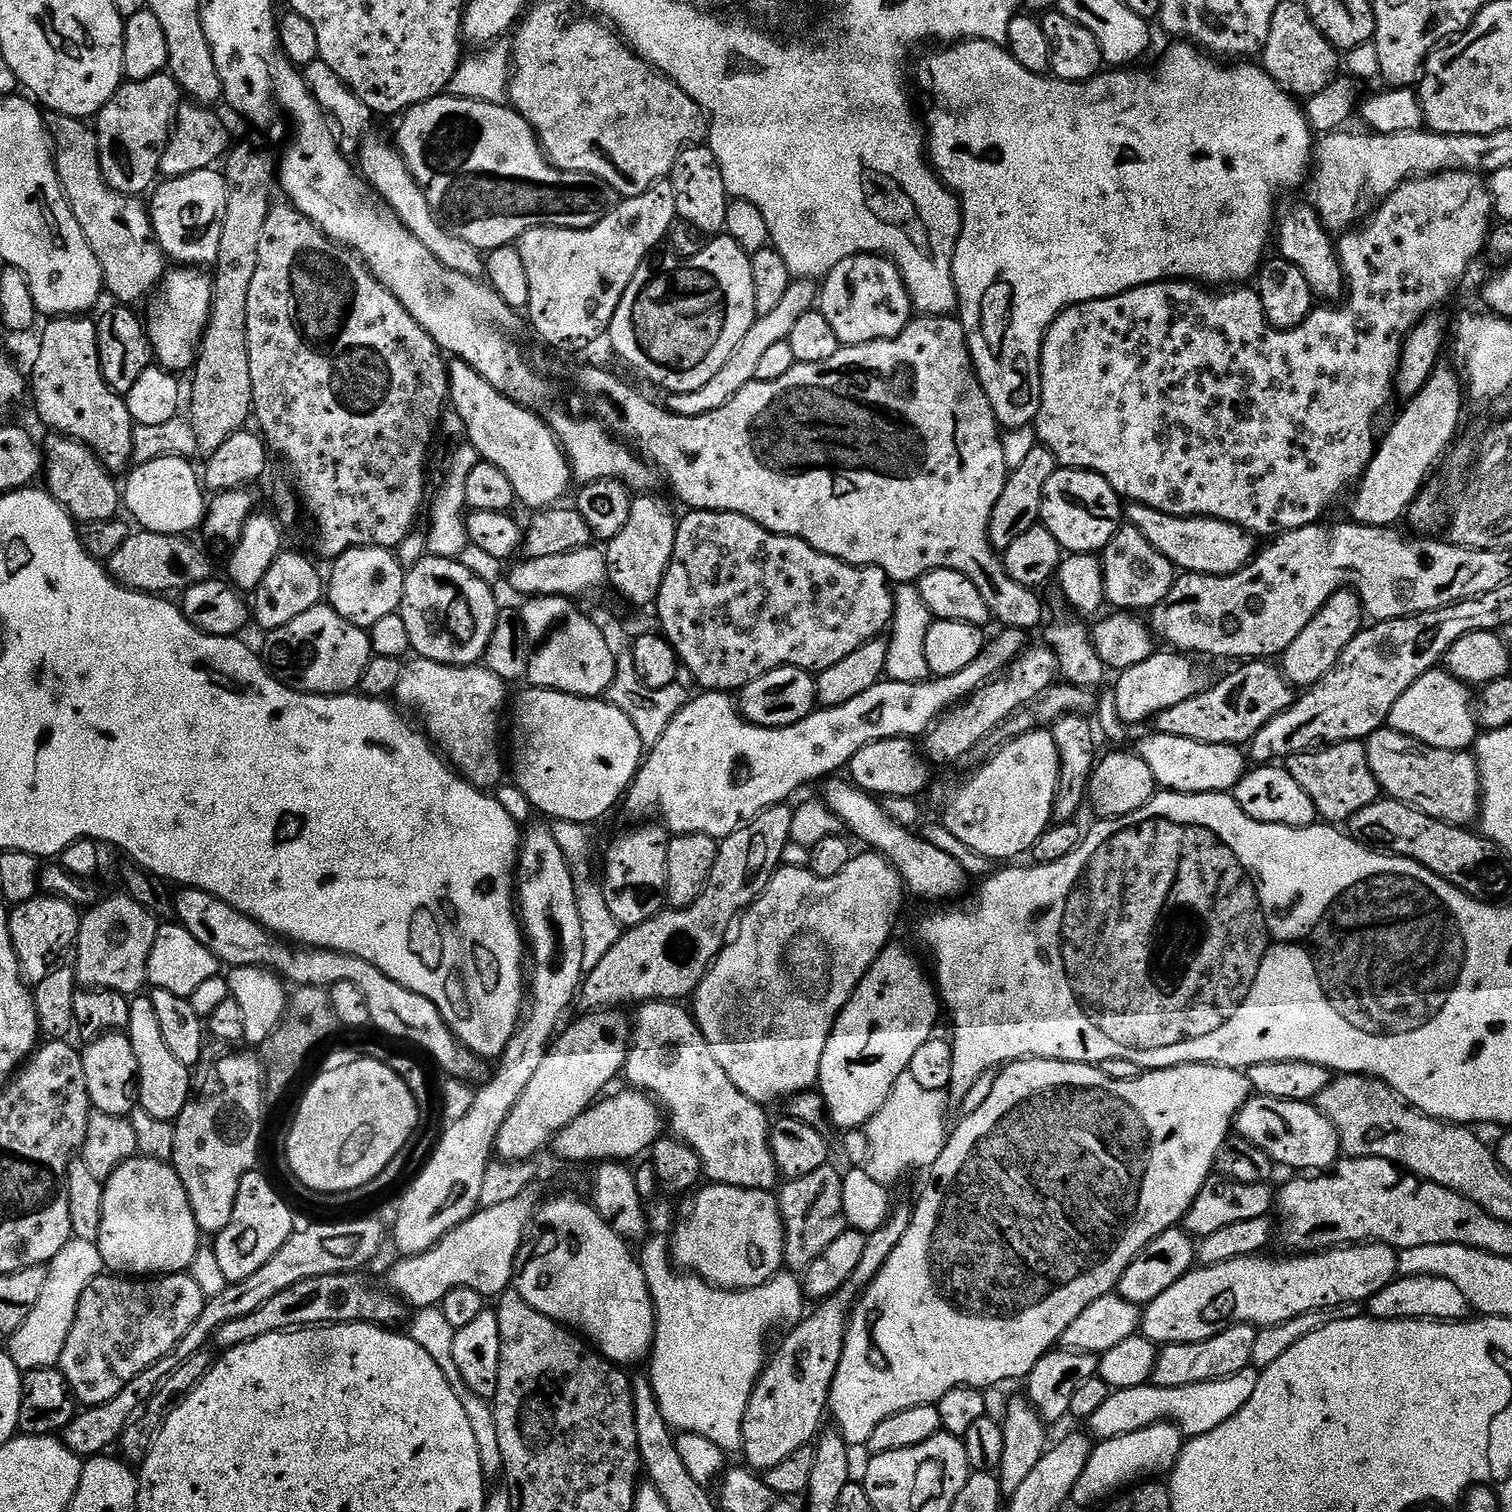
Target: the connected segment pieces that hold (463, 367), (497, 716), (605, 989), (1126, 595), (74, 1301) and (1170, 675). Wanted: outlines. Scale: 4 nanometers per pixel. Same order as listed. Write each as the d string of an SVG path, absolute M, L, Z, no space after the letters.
M453 359L448 364L448 391L451 407L464 424L467 443L475 446L476 455L483 463L498 466L498 470L510 478L510 486L514 486L514 494L521 505L543 510L563 501L560 499L574 484L572 468L543 415L506 399L465 360Z
M412 658L404 664L402 674L398 678L394 700L401 709L409 713L417 712L424 719L422 728L428 739L465 780L481 790L496 790L504 780L503 776L506 776L506 752L505 749L504 752L500 749L500 723L503 720L505 723L506 709L510 704L508 688L509 685L502 678L498 678L498 674L480 664L450 666L433 660Z
M783 803L766 808L754 819L749 820L743 828L719 841L720 849L718 858L714 858L714 870L710 870L710 878L702 894L689 908L662 911L654 918L650 918L650 922L642 922L642 926L621 931L618 942L614 942L612 949L602 957L602 962L598 962L598 966L594 966L594 970L586 973L584 983L578 989L578 1004L584 1007L585 1013L616 1010L624 1006L620 1004L639 1006L645 1002L680 1002L683 1001L683 996L688 998L695 993L702 978L724 949L730 929L764 893L770 878L776 873L776 869L781 867L784 850L792 838L790 822L793 809L788 807L787 803Z
M1125 523L1114 534L1102 553L1104 566L1105 601L1116 610L1151 610L1170 594L1178 575L1177 569L1144 537L1133 524Z
M71 1239L58 1250L58 1254L46 1265L46 1286L38 1298L38 1306L30 1310L30 1318L22 1322L18 1331L7 1337L6 1351L14 1366L21 1373L27 1374L39 1368L57 1367L62 1358L62 1350L74 1326L78 1314L78 1304L82 1298L82 1290L94 1282L94 1278L105 1275L104 1259L97 1242Z
M1172 650L1164 651L1168 652L1157 651L1150 658L1146 658L1146 662L1138 662L1138 666L1130 666L1130 670L1121 672L1115 677L1114 691L1117 696L1118 714L1129 726L1140 724L1143 720L1151 721L1162 710L1178 706L1178 702L1186 702L1186 698L1198 695L1206 687L1203 674L1188 661L1191 659L1187 655L1177 654Z

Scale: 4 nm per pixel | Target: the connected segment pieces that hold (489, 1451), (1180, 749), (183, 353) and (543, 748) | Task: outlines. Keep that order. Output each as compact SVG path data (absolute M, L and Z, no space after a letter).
M438 1306L419 1309L411 1317L411 1324L410 1335L412 1340L418 1342L418 1346L422 1346L422 1350L426 1350L426 1354L430 1354L430 1358L434 1358L438 1370L442 1370L442 1374L446 1374L446 1382L450 1382L450 1390L454 1390L454 1394L458 1394L458 1402L462 1402L462 1410L466 1410L466 1418L470 1421L470 1430L474 1434L474 1442L478 1446L478 1458L482 1462L485 1481L492 1482L496 1479L499 1481L504 1470L504 1463L502 1462L502 1446L498 1446L496 1414L489 1401L483 1400L478 1394L474 1394L470 1390L470 1386L466 1386L466 1378L462 1378L458 1365L454 1363L454 1338L457 1328L450 1326L446 1314L442 1314L442 1310Z
M1151 734L1138 747L1138 755L1150 766L1157 785L1169 792L1227 792L1235 789L1236 783L1244 777L1246 756L1234 744L1203 744L1190 738L1174 738Z
M176 266L165 271L158 291L151 297L146 315L148 337L159 367L183 374L195 365L198 345L208 329L212 309L212 276L196 266Z
M525 687L525 692L520 697L515 697L514 707L510 712L510 724L512 720L512 752L510 748L510 776L514 784L520 788L522 794L529 800L531 807L541 812L544 816L552 816L553 821L565 820L566 822L574 822L585 826L591 825L591 820L600 820L612 807L619 805L623 801L627 791L632 786L636 773L640 771L642 757L645 755L646 746L638 738L638 730L634 730L634 722L630 722L630 718L626 718L626 714L622 710L618 710L618 706L609 704L604 698L589 698L587 696L575 696L574 694L566 694L565 692L555 692L549 688Z

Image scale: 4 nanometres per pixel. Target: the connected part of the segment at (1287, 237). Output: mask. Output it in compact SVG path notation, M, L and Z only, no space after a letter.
M1292 204L1289 208L1281 207L1278 212L1278 231L1274 236L1274 244L1280 247L1279 255L1283 259L1288 260L1292 264L1298 265L1304 269L1306 274L1306 282L1310 282L1310 290L1313 297L1320 302L1340 302L1346 296L1346 277L1342 266L1340 265L1340 257L1337 249L1334 247L1333 237L1330 235L1327 228L1320 222L1319 216L1316 214L1316 209L1308 206L1304 208L1300 204Z

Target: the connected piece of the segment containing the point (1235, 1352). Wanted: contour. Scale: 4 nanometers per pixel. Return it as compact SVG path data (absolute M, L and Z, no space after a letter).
M1239 1324L1209 1340L1193 1344L1165 1344L1159 1349L1151 1383L1163 1388L1194 1386L1198 1382L1214 1380L1217 1376L1238 1374L1238 1370L1252 1364L1257 1329L1253 1324Z

